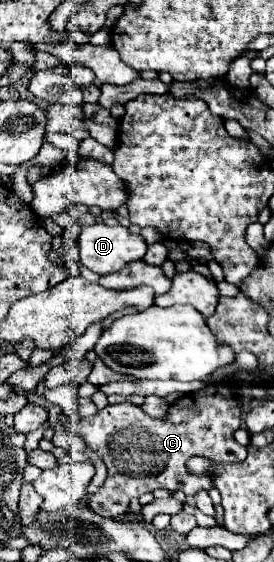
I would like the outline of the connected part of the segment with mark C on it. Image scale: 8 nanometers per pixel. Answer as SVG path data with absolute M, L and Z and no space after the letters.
M212 384L212 386L206 386L204 390L196 392L194 398L192 396L184 396L184 400L178 398L170 406L170 412L166 414L164 420L154 420L154 418L146 416L142 412L142 408L138 408L134 404L106 406L104 410L98 410L90 418L80 418L80 422L76 426L72 426L74 434L78 434L92 452L98 452L108 468L108 476L106 476L102 488L98 490L98 494L92 496L90 508L94 508L96 514L100 514L100 516L122 516L128 510L132 498L140 498L142 494L154 492L158 488L164 488L168 492L182 490L186 496L194 496L200 488L206 488L206 490L214 488L214 482L208 476L192 474L186 468L186 462L192 456L204 456L212 462L244 461L248 452L232 436L240 428L240 422L242 422L240 400L234 394L234 388L230 384L220 384L220 386Z

